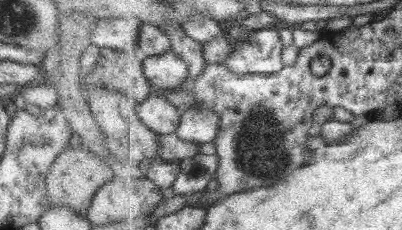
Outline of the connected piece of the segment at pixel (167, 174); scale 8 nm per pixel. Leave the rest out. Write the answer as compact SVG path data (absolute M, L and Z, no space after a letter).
M161 156L144 159L138 164L139 175L153 180L167 194L172 193L175 180L182 167L179 161L166 160Z

